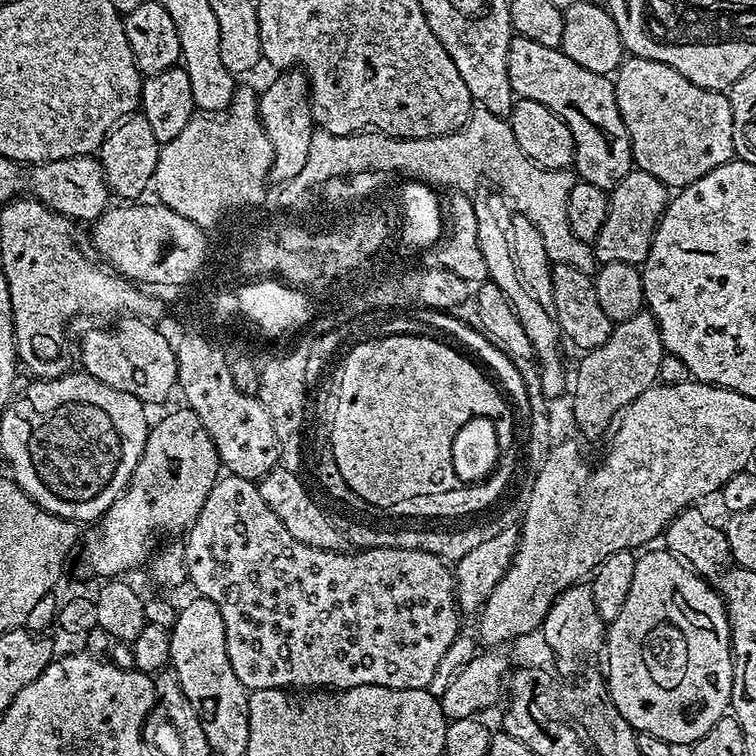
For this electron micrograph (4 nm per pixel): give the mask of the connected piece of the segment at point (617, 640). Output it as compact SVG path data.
M667 550L659 551L645 551L636 556L634 579L630 582L630 594L626 594L622 614L607 625L606 683L614 706L637 732L654 734L654 738L662 738L673 746L691 746L729 711L732 639L728 615L719 594L684 561Z

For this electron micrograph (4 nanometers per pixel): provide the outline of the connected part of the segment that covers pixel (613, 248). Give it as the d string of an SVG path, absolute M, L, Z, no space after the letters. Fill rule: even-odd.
M633 170L611 189L608 197L608 213L606 222L602 222L602 230L594 242L596 259L600 264L610 262L626 262L637 266L643 265L648 257L652 239L664 211L668 208L670 189L667 184L658 182L654 174L646 174Z

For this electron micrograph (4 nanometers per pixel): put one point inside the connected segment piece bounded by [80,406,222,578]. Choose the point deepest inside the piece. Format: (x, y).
(180, 465)

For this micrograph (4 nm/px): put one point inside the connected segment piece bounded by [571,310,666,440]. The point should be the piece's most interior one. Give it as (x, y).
(607, 380)

